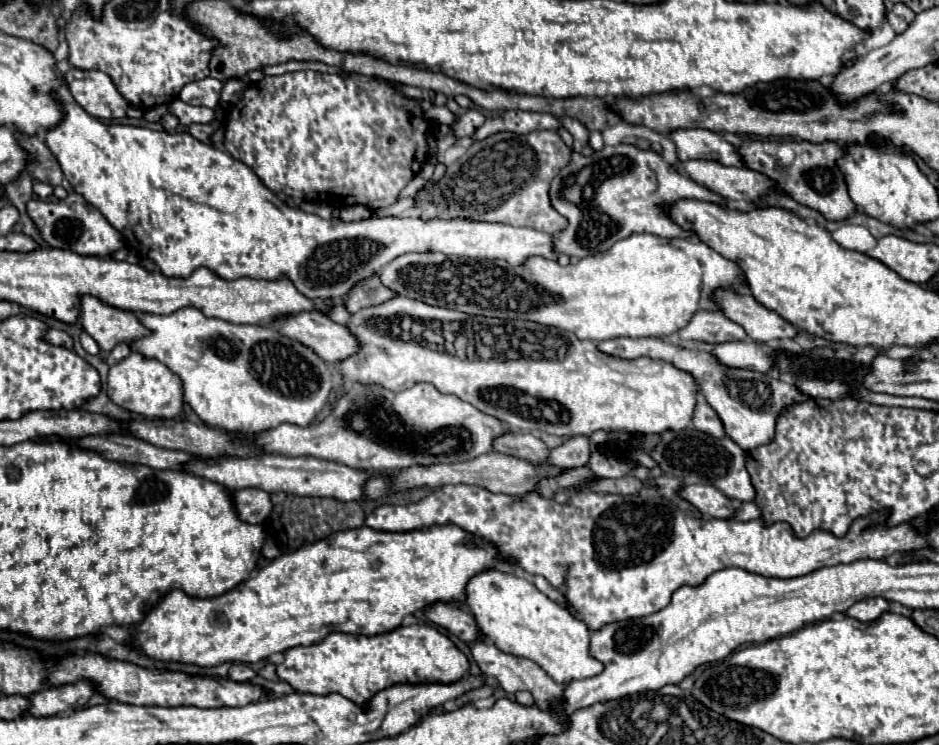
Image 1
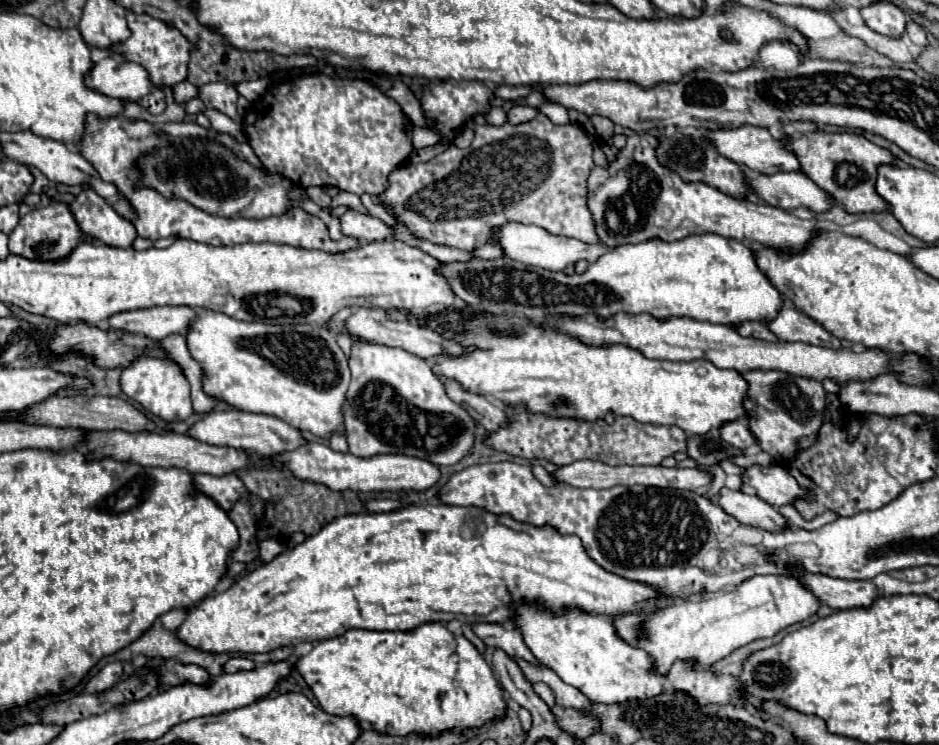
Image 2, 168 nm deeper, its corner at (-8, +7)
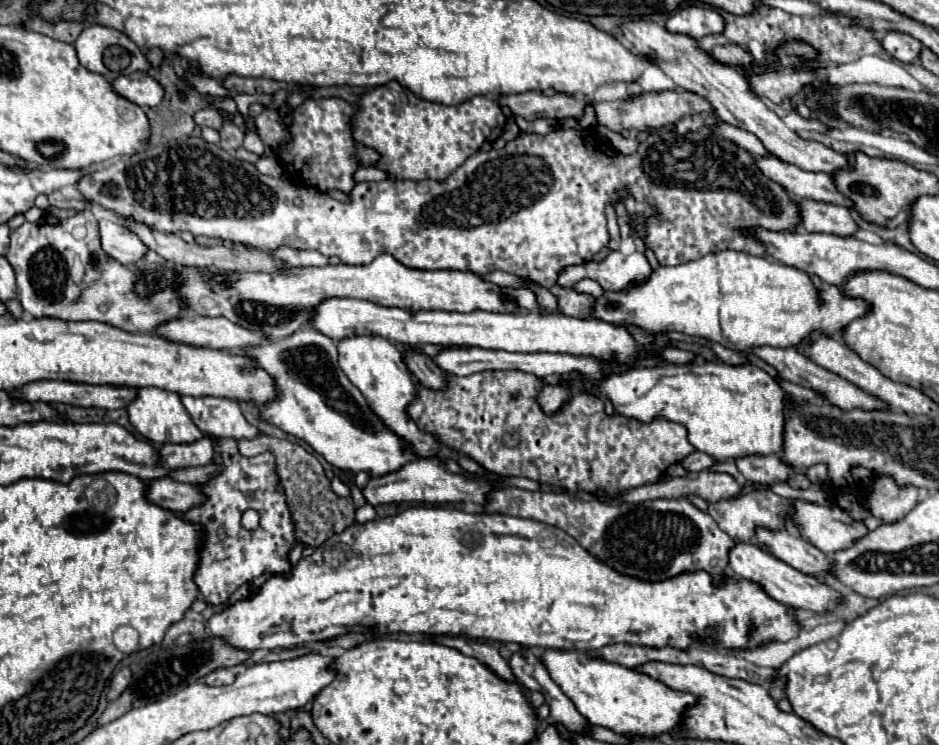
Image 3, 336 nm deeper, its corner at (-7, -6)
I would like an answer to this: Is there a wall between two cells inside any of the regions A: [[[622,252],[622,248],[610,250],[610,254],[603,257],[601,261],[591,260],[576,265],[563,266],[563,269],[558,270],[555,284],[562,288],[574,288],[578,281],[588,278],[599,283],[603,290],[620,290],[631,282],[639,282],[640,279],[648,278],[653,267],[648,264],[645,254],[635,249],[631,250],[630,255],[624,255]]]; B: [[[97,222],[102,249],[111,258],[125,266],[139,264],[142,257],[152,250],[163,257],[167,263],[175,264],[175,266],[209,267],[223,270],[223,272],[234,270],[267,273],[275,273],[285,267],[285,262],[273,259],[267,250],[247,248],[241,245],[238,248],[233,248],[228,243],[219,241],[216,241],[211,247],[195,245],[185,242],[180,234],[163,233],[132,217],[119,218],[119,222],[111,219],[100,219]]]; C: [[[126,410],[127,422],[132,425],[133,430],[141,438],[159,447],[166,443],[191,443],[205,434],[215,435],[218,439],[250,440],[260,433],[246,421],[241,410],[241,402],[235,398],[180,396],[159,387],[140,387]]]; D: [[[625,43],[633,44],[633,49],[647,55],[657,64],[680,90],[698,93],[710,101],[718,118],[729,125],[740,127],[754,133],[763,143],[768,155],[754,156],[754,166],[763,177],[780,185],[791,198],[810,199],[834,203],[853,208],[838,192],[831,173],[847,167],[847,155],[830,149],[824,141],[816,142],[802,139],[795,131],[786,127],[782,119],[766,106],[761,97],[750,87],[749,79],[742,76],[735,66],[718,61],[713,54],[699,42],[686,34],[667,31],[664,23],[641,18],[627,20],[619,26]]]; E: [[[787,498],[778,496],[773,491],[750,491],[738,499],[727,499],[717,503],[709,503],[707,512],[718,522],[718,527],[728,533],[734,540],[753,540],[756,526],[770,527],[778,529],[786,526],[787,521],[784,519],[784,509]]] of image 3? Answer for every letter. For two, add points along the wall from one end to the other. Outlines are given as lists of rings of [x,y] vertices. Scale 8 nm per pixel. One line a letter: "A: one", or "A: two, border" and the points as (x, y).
A: one
B: two, border (119, 223), (132, 232), (149, 249)
C: two, border (181, 396), (180, 400), (190, 419), (205, 433)
D: two, border (770, 153), (783, 160), (793, 162), (805, 170), (828, 172), (830, 174)
E: one

